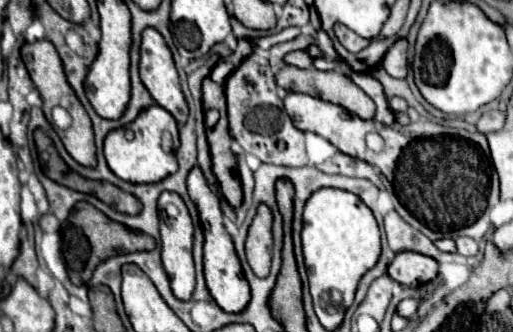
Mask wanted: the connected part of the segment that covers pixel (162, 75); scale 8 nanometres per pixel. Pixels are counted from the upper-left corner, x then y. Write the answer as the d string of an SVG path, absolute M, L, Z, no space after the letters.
M147 27L141 35L139 73L141 73L143 85L147 85L147 91L151 93L153 101L157 105L161 105L163 109L167 109L175 117L177 123L185 123L187 115L189 115L189 109L187 109L187 101L185 101L183 91L181 91L181 83L179 83L179 75L177 75L177 69L175 69L175 63L173 63L173 55L171 55L165 39L161 37L161 33L151 29L151 27Z

